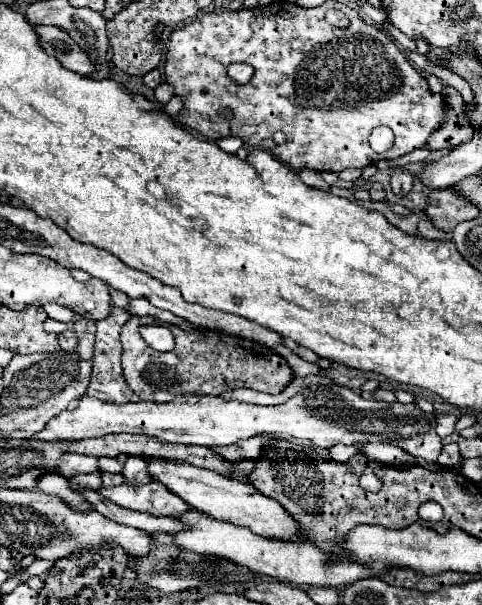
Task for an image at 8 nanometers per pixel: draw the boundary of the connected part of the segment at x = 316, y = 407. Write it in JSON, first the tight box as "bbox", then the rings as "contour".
{"bbox":[33,385,443,461],"contour":[[[305,385],[297,395],[287,403],[275,407],[251,405],[241,401],[225,401],[211,395],[193,395],[185,393],[175,397],[169,403],[139,401],[127,405],[103,403],[99,399],[83,397],[79,407],[61,411],[55,415],[43,431],[33,439],[55,441],[55,439],[85,439],[85,437],[103,437],[109,433],[139,433],[149,437],[159,437],[167,443],[185,443],[185,445],[233,445],[237,441],[255,437],[255,435],[283,435],[305,439],[315,447],[329,449],[337,443],[343,445],[365,445],[365,443],[391,443],[399,445],[403,451],[435,461],[443,449],[441,437],[435,433],[435,417],[423,413],[415,403],[383,403],[375,399],[363,399],[345,385]]]}

